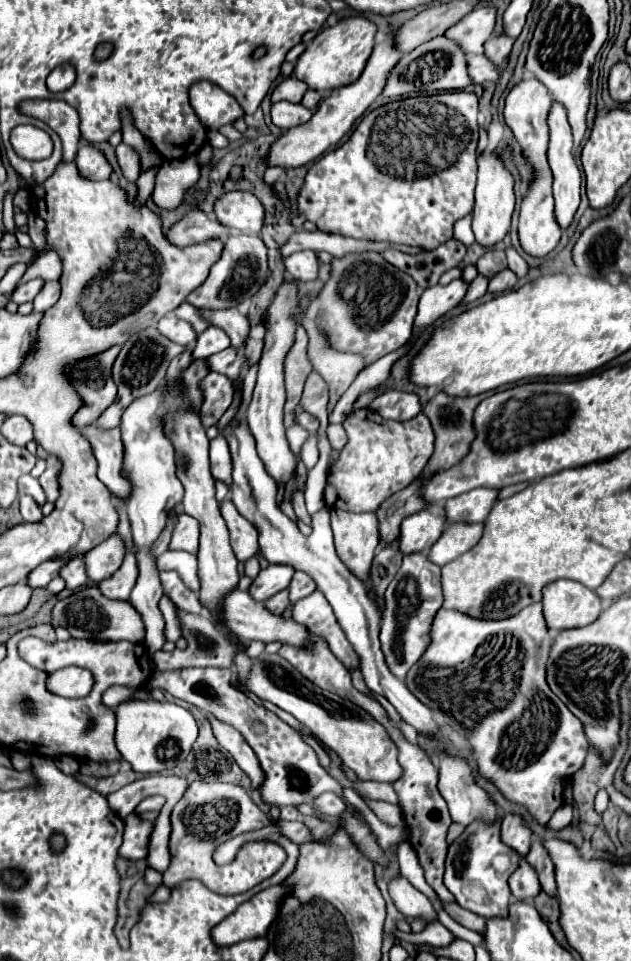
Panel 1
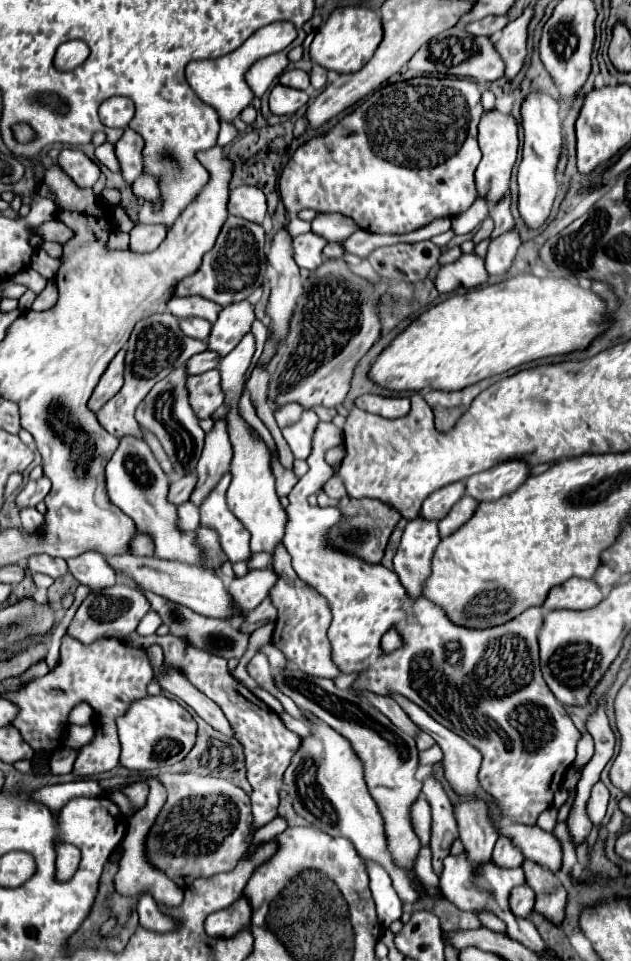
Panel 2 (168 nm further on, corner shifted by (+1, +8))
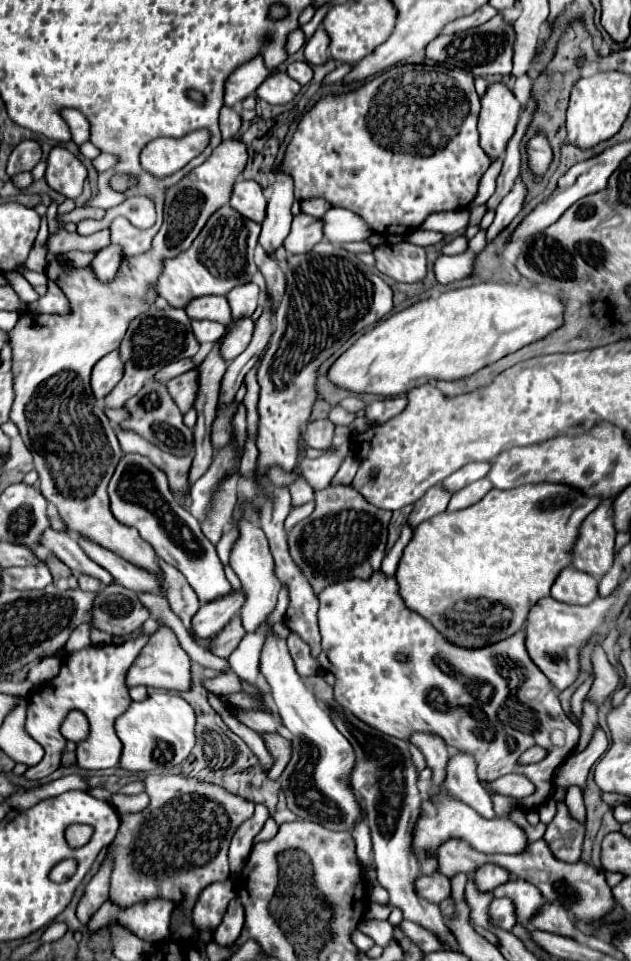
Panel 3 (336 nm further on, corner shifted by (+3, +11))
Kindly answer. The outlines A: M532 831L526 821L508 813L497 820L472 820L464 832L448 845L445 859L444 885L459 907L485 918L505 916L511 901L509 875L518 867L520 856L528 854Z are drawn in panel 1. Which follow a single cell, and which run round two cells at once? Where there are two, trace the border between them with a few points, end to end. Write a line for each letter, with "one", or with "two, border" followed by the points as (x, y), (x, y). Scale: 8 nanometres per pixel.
A: two, border (502, 816), (499, 838), (521, 855)

